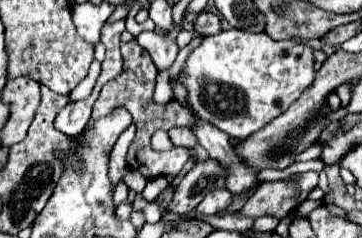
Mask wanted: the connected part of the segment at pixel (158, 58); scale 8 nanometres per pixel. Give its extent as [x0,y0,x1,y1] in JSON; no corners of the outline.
[135,30,179,70]

